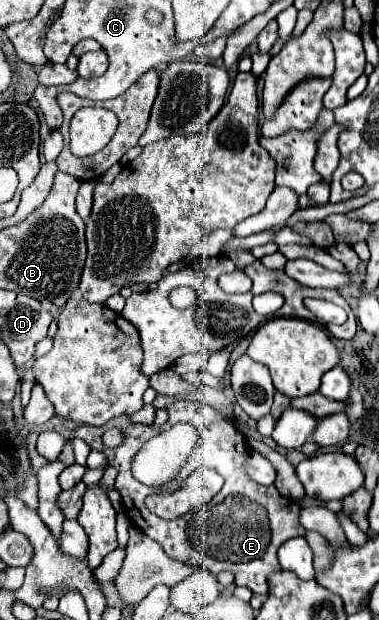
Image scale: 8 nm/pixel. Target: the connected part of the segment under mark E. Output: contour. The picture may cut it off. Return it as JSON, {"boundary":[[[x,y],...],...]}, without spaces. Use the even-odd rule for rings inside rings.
{"boundary":[[[175,401],[167,407],[167,413],[169,413],[169,421],[159,429],[155,429],[153,425],[131,425],[129,419],[125,415],[121,415],[121,417],[111,419],[103,427],[79,425],[73,431],[73,435],[85,439],[85,443],[89,443],[91,449],[105,453],[109,465],[113,465],[119,471],[115,487],[119,489],[119,493],[123,497],[123,507],[125,507],[127,519],[133,525],[137,525],[139,529],[143,529],[143,533],[147,533],[151,539],[155,539],[171,559],[177,559],[177,561],[181,561],[185,565],[193,565],[193,567],[205,567],[215,575],[221,571],[231,571],[235,575],[237,585],[245,585],[253,593],[267,597],[267,593],[269,593],[267,577],[275,571],[281,571],[281,565],[277,559],[277,549],[287,539],[305,535],[305,527],[299,523],[299,513],[303,507],[299,507],[299,503],[295,503],[287,497],[281,497],[273,485],[263,487],[263,485],[251,481],[251,477],[247,477],[247,473],[243,471],[241,465],[243,465],[243,457],[249,451],[249,445],[247,445],[245,435],[235,427],[233,421],[225,419],[221,413],[217,413],[211,407],[205,407],[201,403],[191,403],[191,401]],[[177,423],[191,423],[197,429],[197,445],[193,447],[191,455],[187,457],[187,463],[175,479],[171,479],[169,483],[165,483],[161,487],[143,485],[141,481],[137,481],[131,475],[133,457],[143,447],[143,443],[147,443],[151,437],[155,437],[157,433],[163,433],[165,429],[169,429]],[[113,427],[121,429],[125,439],[119,447],[109,449],[101,443],[101,437],[107,429],[113,429]],[[198,467],[215,469],[225,479],[223,489],[215,495],[219,499],[213,497],[211,503],[197,507],[173,521],[161,519],[145,507],[143,501],[151,493],[179,489]]]}

